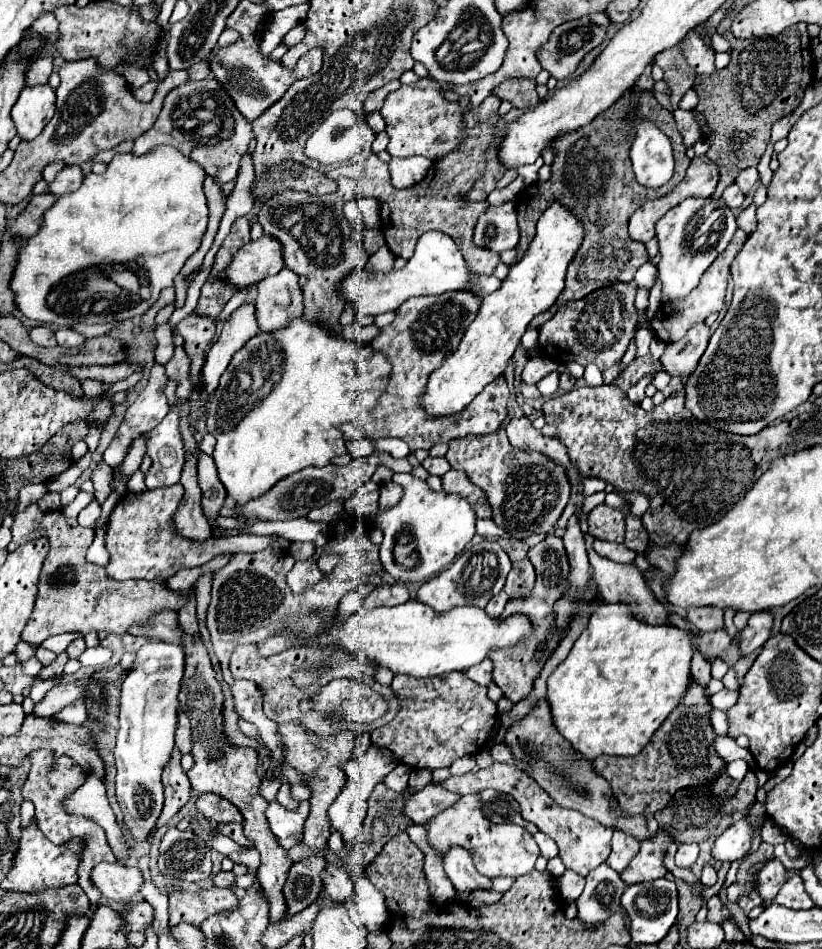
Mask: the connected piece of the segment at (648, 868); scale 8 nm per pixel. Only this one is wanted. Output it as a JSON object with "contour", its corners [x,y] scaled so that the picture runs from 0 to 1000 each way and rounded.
{"contour":[[[802,876],[794,884],[785,884],[780,888],[780,897],[770,903],[763,916],[755,920],[755,926],[763,933],[780,930],[780,928],[797,928],[811,922],[809,916],[809,899],[814,888],[821,888],[821,882],[814,876]]]}

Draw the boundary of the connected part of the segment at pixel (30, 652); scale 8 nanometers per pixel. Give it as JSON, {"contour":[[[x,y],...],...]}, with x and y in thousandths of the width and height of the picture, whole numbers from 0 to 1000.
{"contour":[[[28,675],[21,678],[21,682],[18,682],[18,688],[21,688],[23,697],[35,697],[43,690],[43,686],[45,686],[45,682],[40,682],[35,678],[28,678]]]}

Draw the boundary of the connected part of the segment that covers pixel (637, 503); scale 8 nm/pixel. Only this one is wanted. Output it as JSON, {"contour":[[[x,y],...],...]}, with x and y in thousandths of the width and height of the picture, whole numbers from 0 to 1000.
{"contour":[[[748,516],[748,518],[759,524],[768,524],[768,526],[770,526],[770,528],[768,528],[768,541],[770,541],[770,543],[781,543],[785,541],[785,537],[788,537],[791,532],[790,526],[781,519],[758,518],[753,516]]]}

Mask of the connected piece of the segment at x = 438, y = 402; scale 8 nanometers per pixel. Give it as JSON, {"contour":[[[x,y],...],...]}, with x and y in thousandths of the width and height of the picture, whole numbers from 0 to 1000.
{"contour":[[[675,212],[668,220],[663,220],[658,231],[653,233],[653,248],[648,250],[639,269],[627,279],[619,281],[619,290],[609,296],[609,302],[585,315],[585,326],[580,330],[580,336],[568,345],[556,370],[546,378],[541,378],[541,383],[532,391],[524,393],[517,418],[512,423],[517,433],[522,431],[524,437],[556,435],[563,429],[568,429],[573,425],[573,420],[590,410],[590,406],[595,406],[602,397],[612,395],[612,391],[617,389],[617,383],[624,376],[629,364],[634,361],[634,355],[636,355],[641,342],[646,340],[646,336],[653,334],[656,330],[665,328],[678,317],[678,313],[685,305],[687,286],[690,286],[692,277],[700,273],[702,260],[707,260],[709,250],[712,250],[712,239],[709,239],[707,231],[702,231],[702,227],[697,222],[692,222],[692,218]]]}

